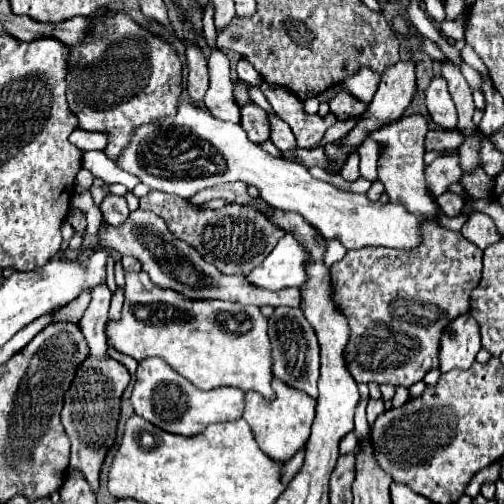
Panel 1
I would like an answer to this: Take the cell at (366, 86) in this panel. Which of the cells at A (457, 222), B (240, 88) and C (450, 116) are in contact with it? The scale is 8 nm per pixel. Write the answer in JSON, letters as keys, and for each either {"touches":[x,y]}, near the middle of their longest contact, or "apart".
{"A":"apart","B":"apart","C":"apart"}

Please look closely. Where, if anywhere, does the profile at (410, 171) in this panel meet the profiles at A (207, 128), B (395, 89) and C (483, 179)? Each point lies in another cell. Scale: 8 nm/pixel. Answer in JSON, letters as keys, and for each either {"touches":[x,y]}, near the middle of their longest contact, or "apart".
{"A":{"touches":[409,210]},"B":{"touches":[384,125]},"C":"apart"}

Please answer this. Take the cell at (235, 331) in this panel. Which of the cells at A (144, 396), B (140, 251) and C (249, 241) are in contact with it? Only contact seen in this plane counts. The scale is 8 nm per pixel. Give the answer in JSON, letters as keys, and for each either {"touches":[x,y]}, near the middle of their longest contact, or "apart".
{"A":{"touches":[188,379]},"B":{"touches":[196,299]},"C":"apart"}

